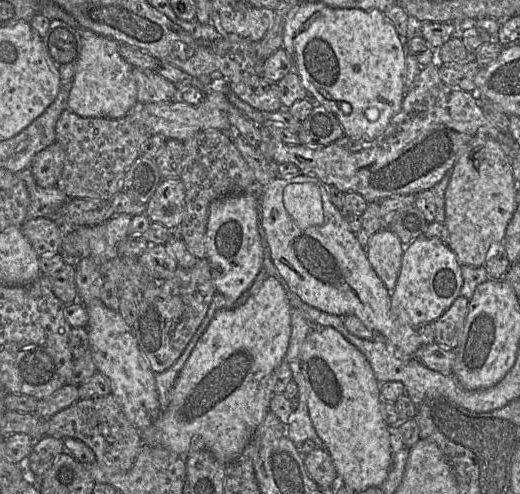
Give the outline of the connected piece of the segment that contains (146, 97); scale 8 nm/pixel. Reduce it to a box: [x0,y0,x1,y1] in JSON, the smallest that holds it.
[133,67,180,104]

